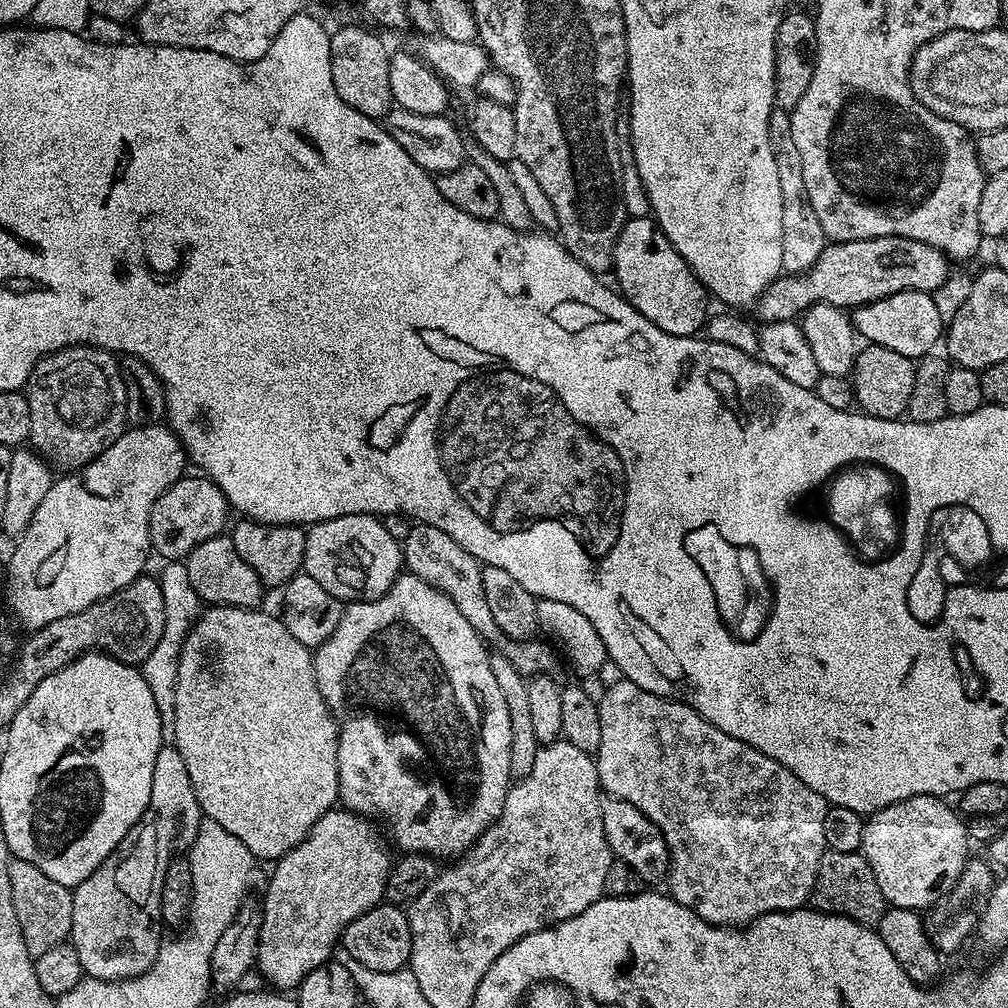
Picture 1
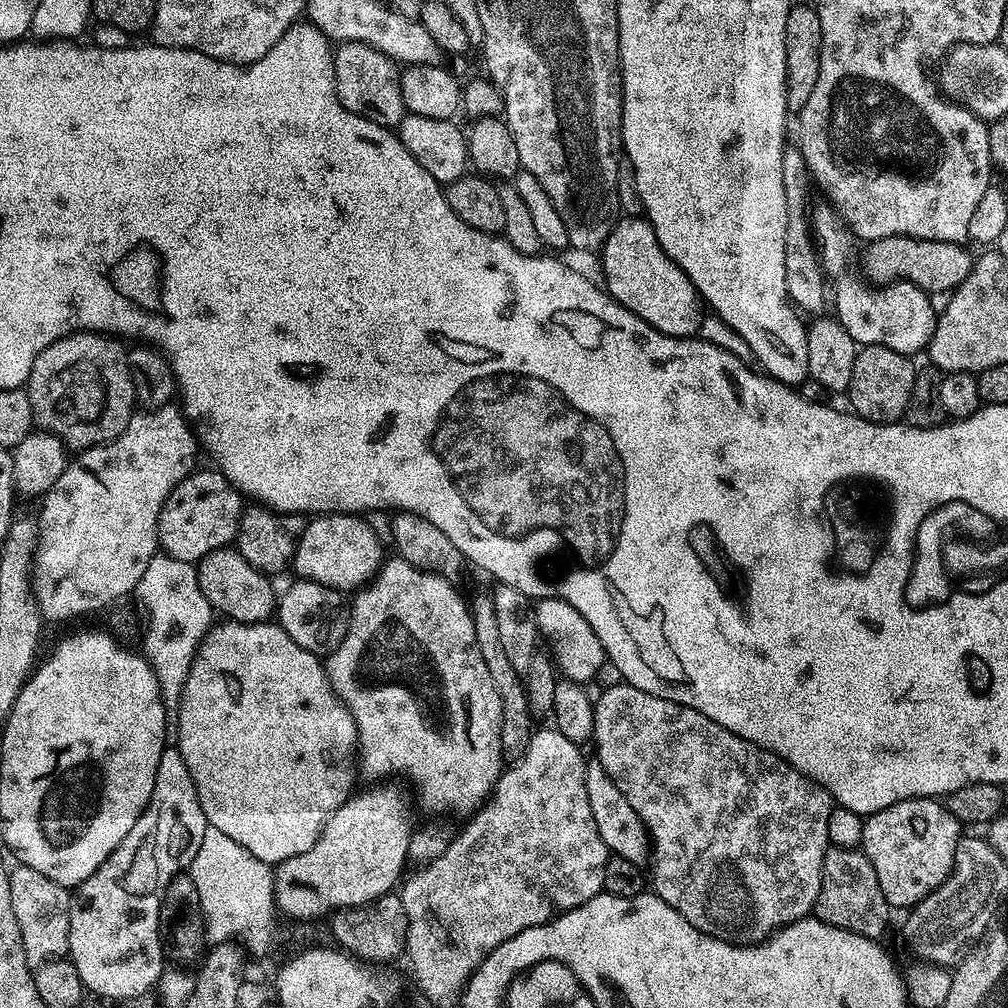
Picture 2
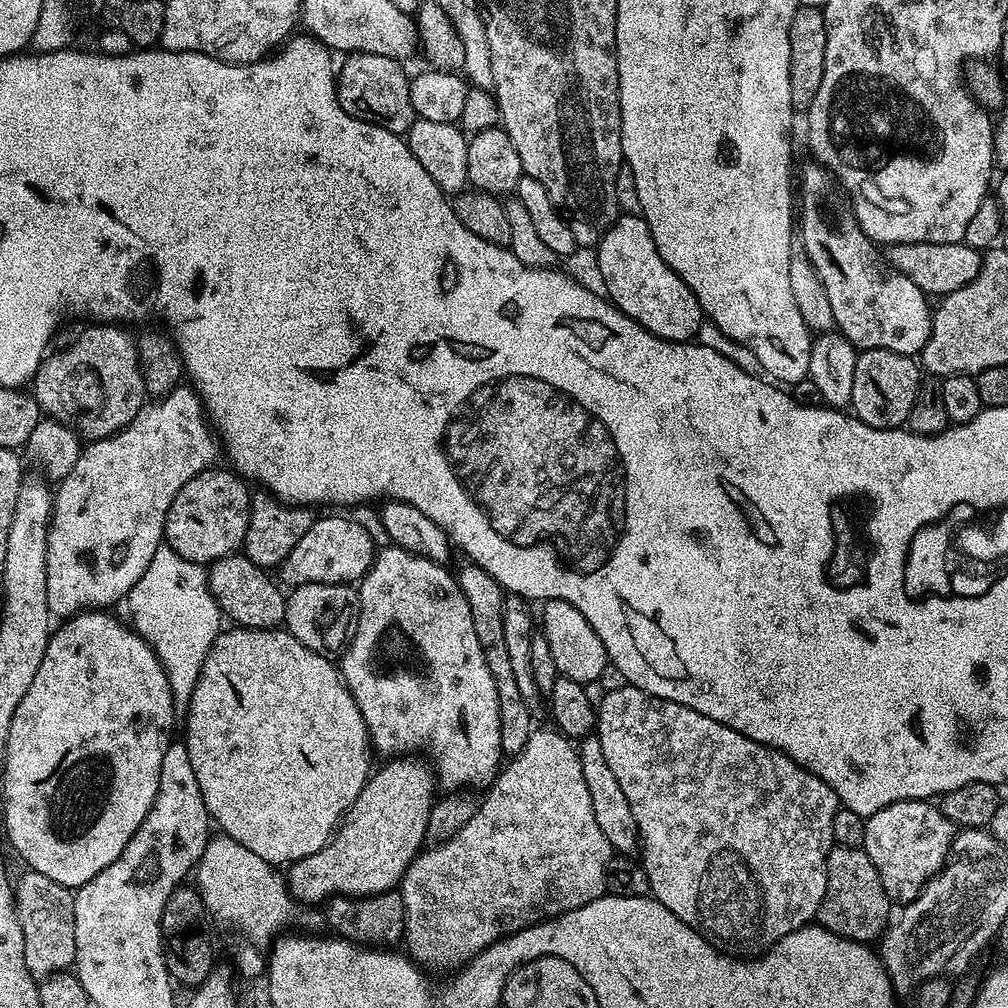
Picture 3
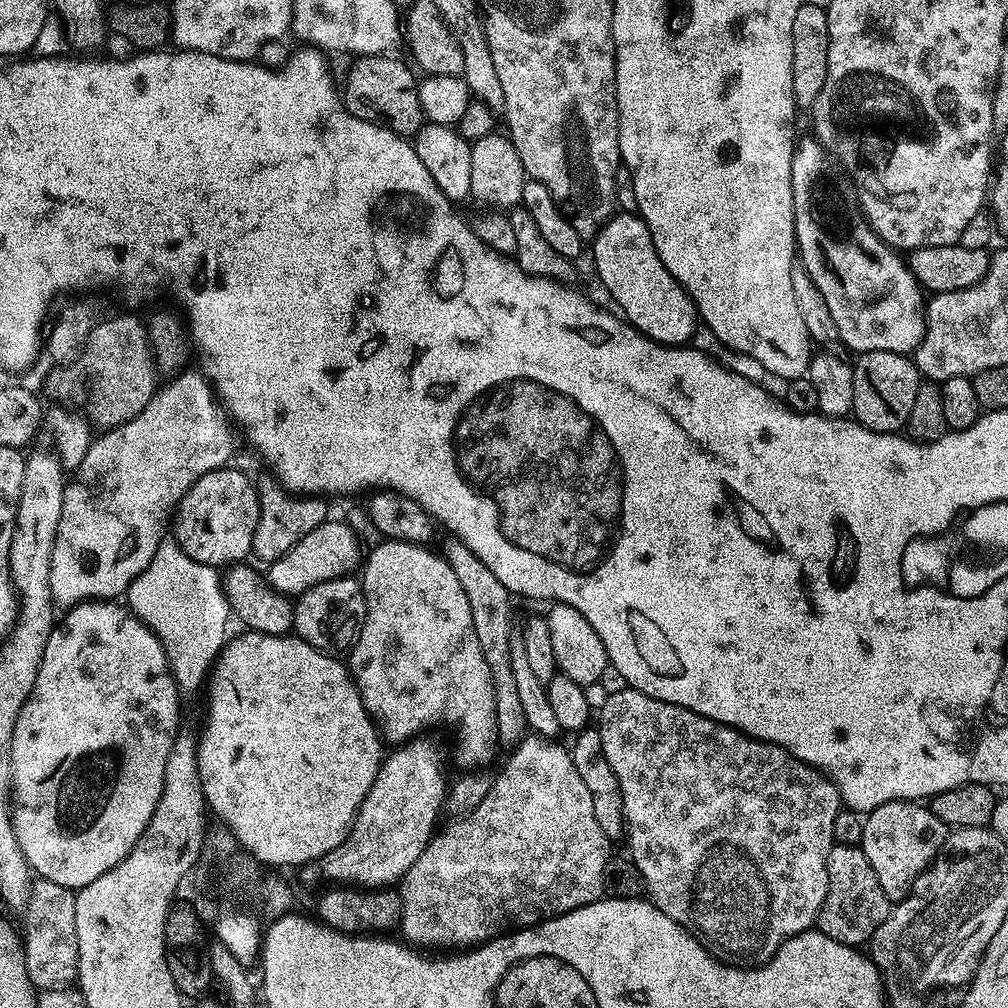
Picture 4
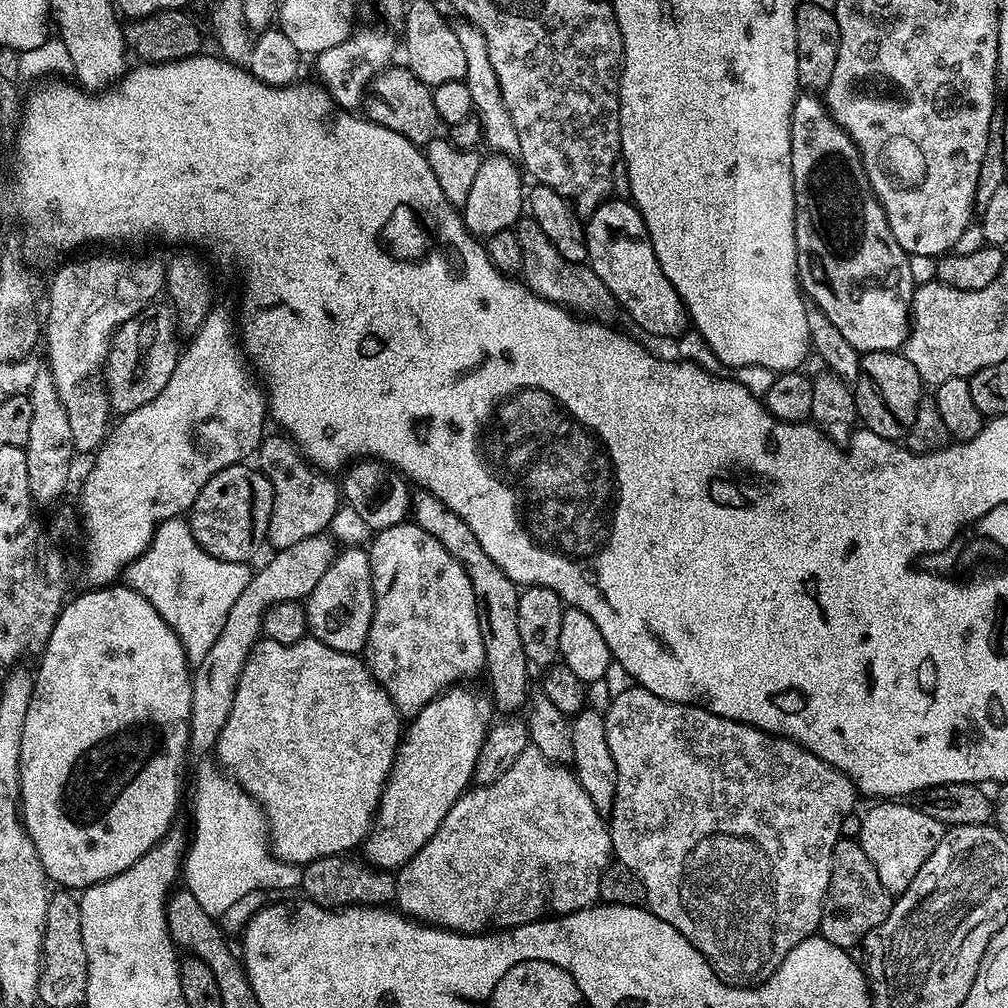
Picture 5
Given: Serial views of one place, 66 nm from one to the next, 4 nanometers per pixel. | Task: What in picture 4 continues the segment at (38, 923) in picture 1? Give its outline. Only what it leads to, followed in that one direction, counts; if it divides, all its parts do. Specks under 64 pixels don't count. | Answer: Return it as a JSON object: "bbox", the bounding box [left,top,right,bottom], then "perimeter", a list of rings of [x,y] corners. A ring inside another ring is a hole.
{"bbox":[22,879,78,992],"perimeter":[[[37,879],[32,885],[32,894],[24,912],[24,932],[22,928],[22,951],[24,965],[32,987],[40,992],[60,991],[71,988],[78,980],[78,929],[74,922],[74,902],[76,892],[66,886],[58,886],[58,882]]]}

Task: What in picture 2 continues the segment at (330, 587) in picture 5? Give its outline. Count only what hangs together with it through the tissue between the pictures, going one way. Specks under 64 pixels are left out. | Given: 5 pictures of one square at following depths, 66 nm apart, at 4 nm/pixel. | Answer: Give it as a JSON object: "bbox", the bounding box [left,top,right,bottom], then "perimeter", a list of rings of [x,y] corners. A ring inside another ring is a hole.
{"bbox":[277,578,351,656],"perimeter":[[[303,578],[297,581],[279,597],[277,621],[298,646],[319,656],[327,655],[340,644],[348,629],[351,616],[349,601],[339,589],[324,587]]]}

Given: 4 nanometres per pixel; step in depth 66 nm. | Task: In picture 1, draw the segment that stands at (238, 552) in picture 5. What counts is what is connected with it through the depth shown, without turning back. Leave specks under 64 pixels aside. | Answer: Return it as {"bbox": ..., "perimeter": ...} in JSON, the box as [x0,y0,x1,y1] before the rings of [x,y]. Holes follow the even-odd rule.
{"bbox":[150,474,230,562],"perimeter":[[[185,474],[179,480],[164,491],[158,498],[158,502],[154,502],[154,506],[150,510],[150,542],[152,543],[151,551],[161,556],[164,562],[180,562],[183,561],[192,551],[194,546],[198,546],[202,542],[206,542],[210,538],[221,535],[229,527],[228,512],[230,513],[230,505],[228,499],[222,494],[222,490],[213,480],[208,479],[203,474]]]}

